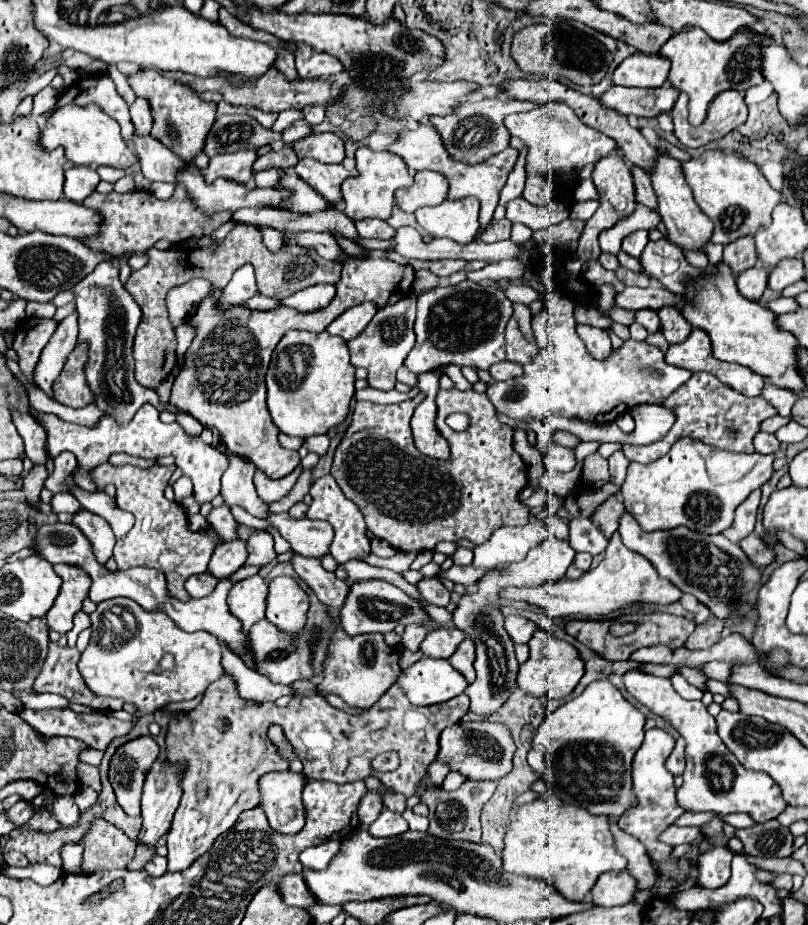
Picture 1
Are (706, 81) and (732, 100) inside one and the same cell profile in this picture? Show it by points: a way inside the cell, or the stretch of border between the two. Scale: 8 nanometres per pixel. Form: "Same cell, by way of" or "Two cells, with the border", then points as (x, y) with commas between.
Two cells, with the border (680, 92), (688, 95), (688, 120), (694, 126), (702, 125), (705, 122), (709, 107), (719, 93), (735, 90), (744, 94)

